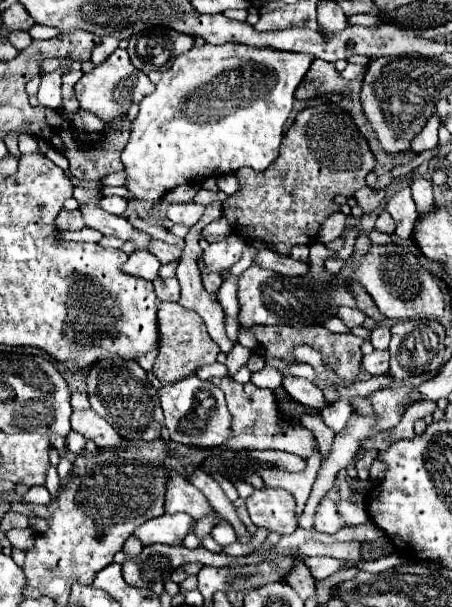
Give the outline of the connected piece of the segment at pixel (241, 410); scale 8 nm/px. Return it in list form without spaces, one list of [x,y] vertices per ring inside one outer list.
[[[223,377],[223,379],[209,379],[213,385],[221,387],[221,391],[227,397],[227,407],[229,413],[233,417],[231,423],[231,439],[227,439],[221,447],[217,447],[217,453],[229,449],[229,451],[249,451],[249,449],[273,449],[273,451],[287,451],[287,453],[295,453],[303,459],[307,459],[313,449],[315,449],[315,437],[311,431],[307,431],[305,427],[299,425],[283,425],[277,413],[277,403],[275,403],[275,395],[271,389],[261,389],[253,383],[237,383],[231,377]]]

